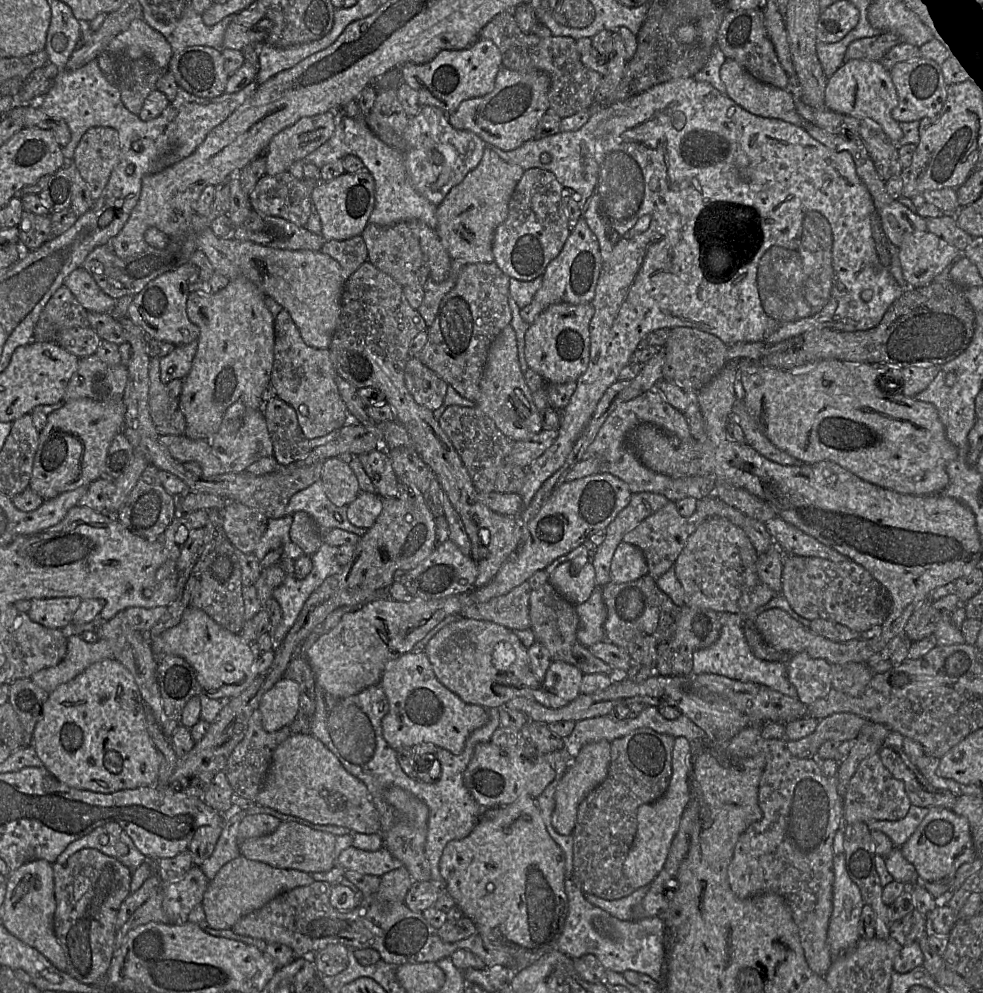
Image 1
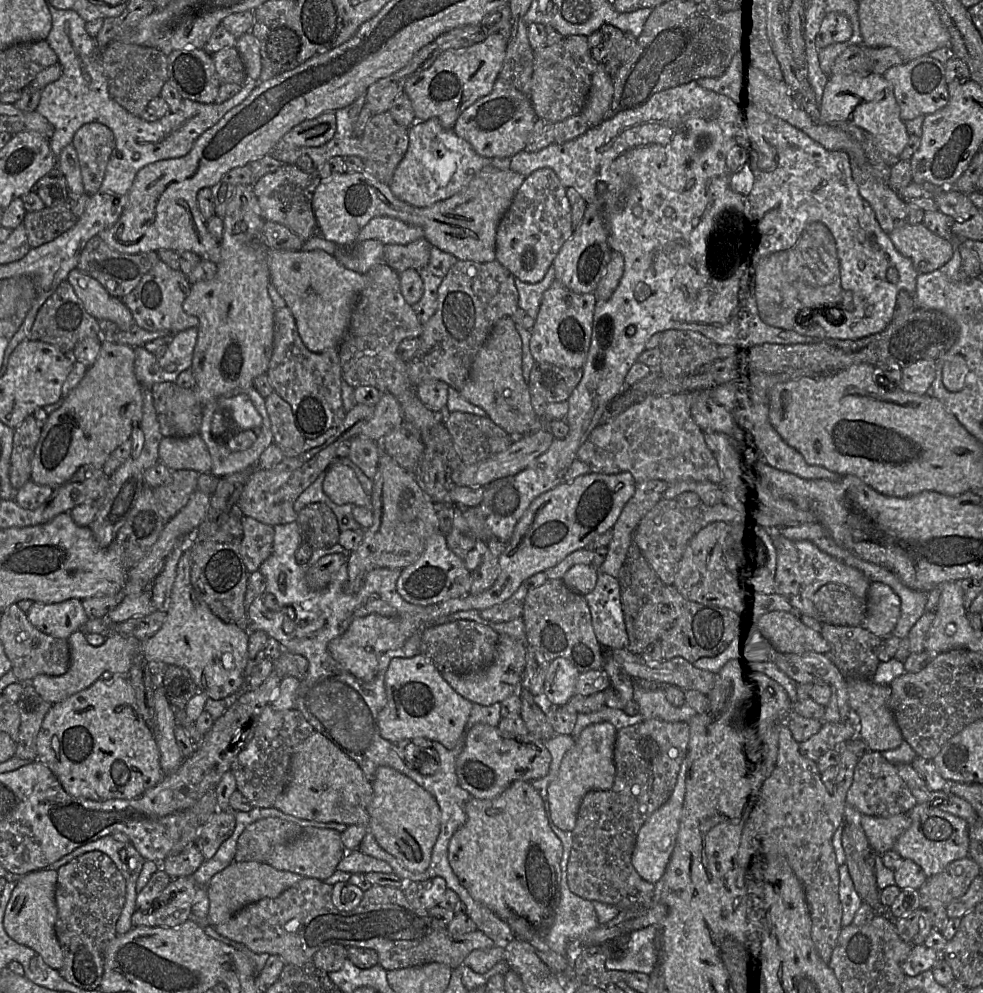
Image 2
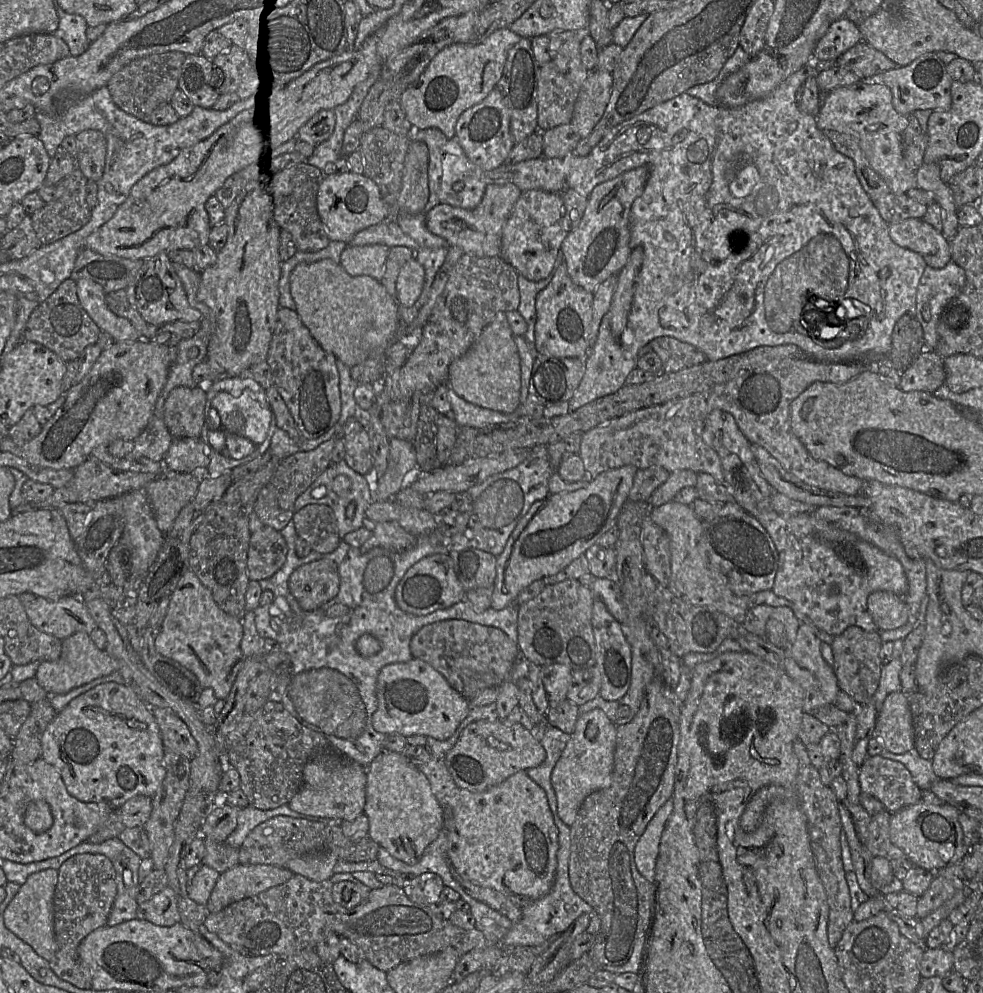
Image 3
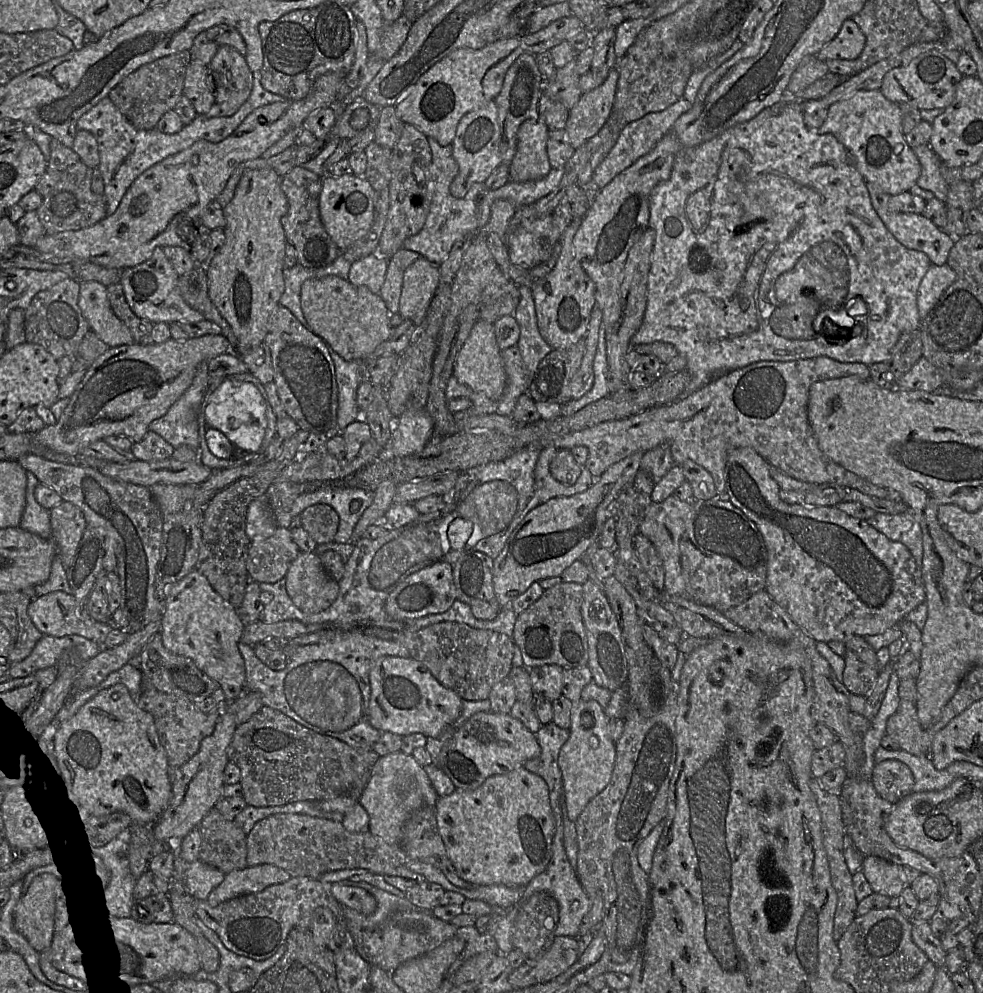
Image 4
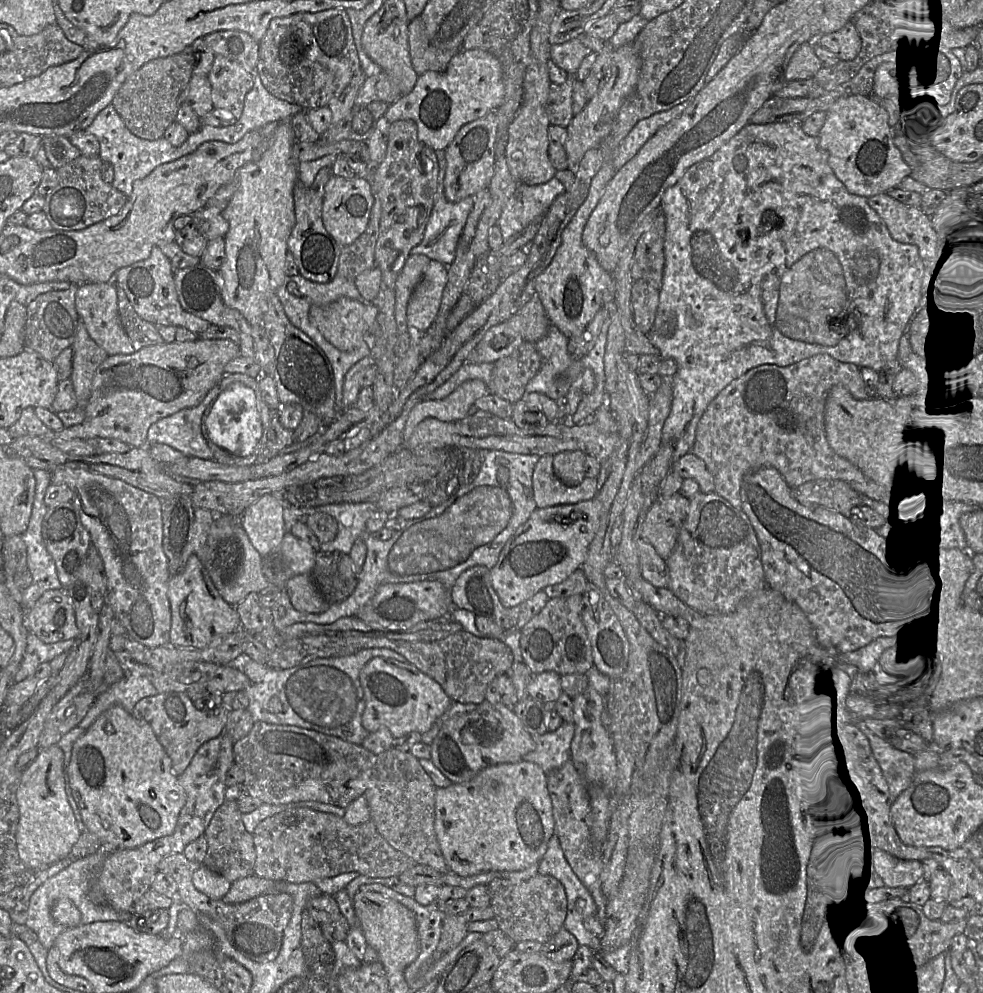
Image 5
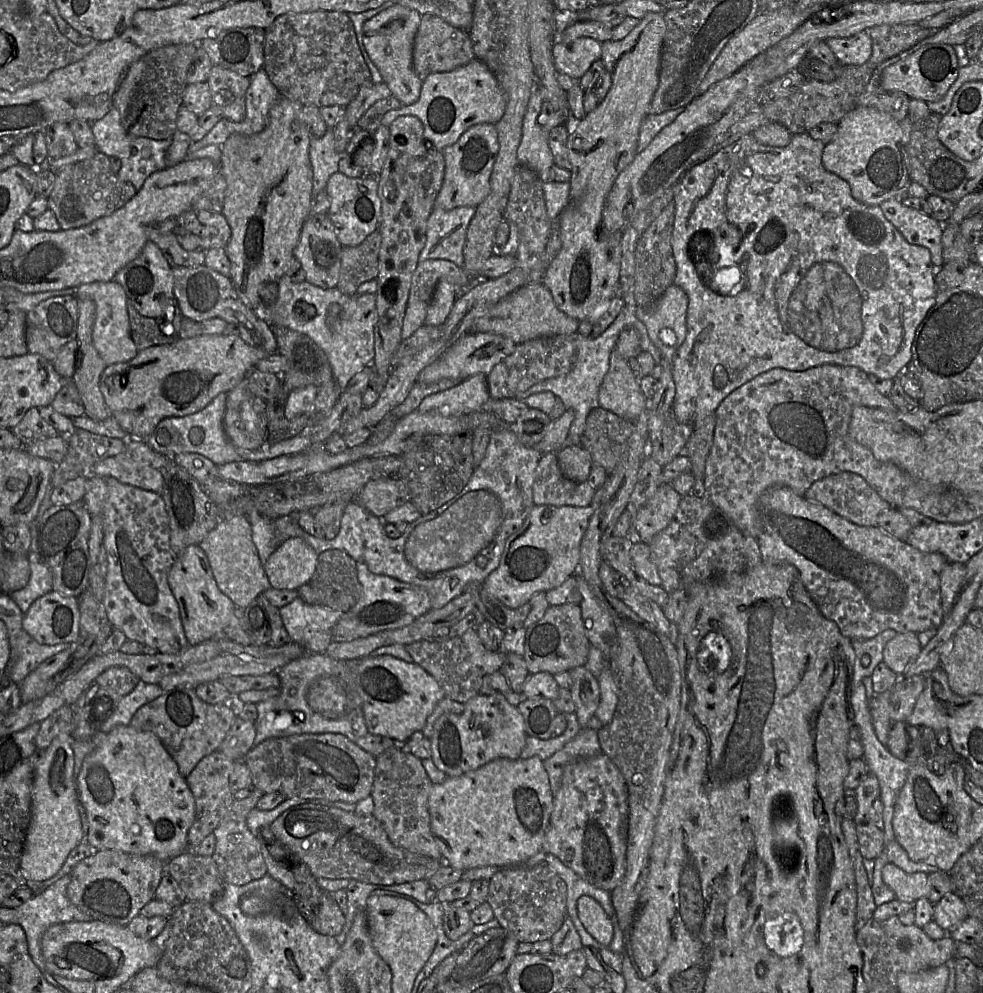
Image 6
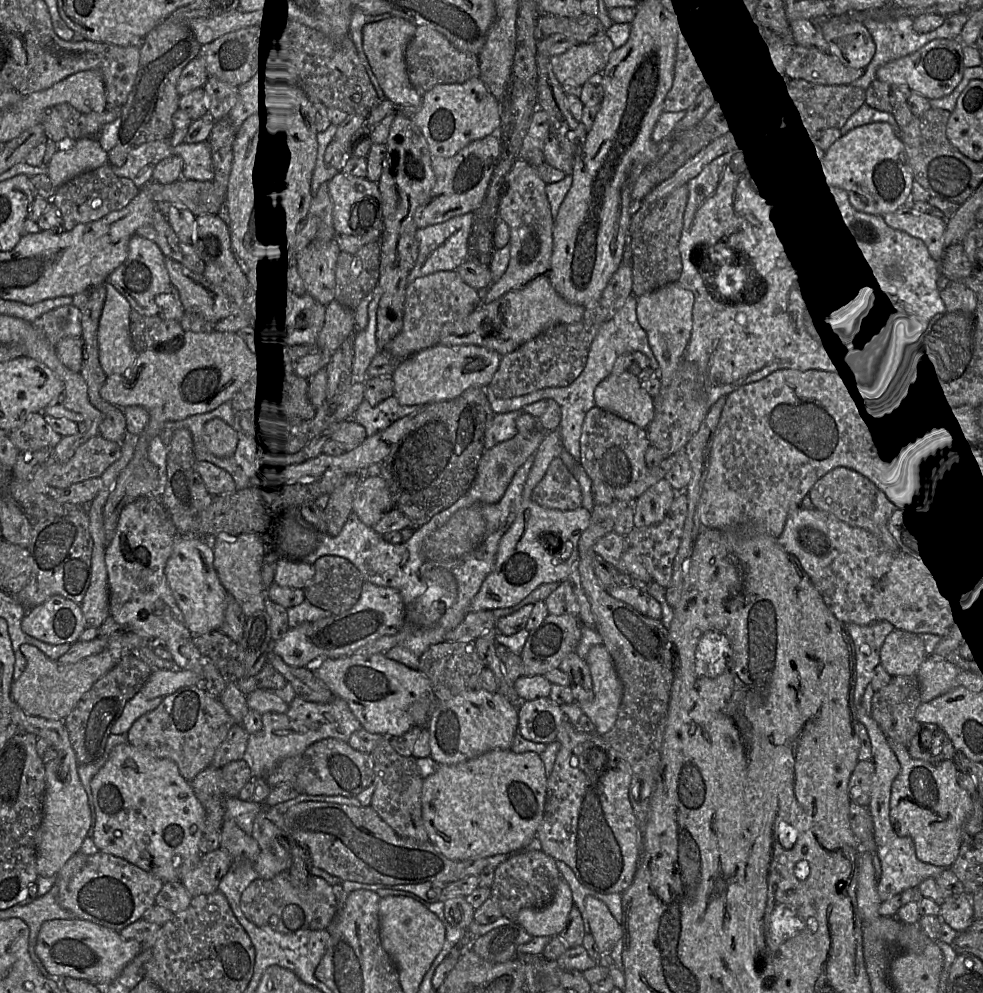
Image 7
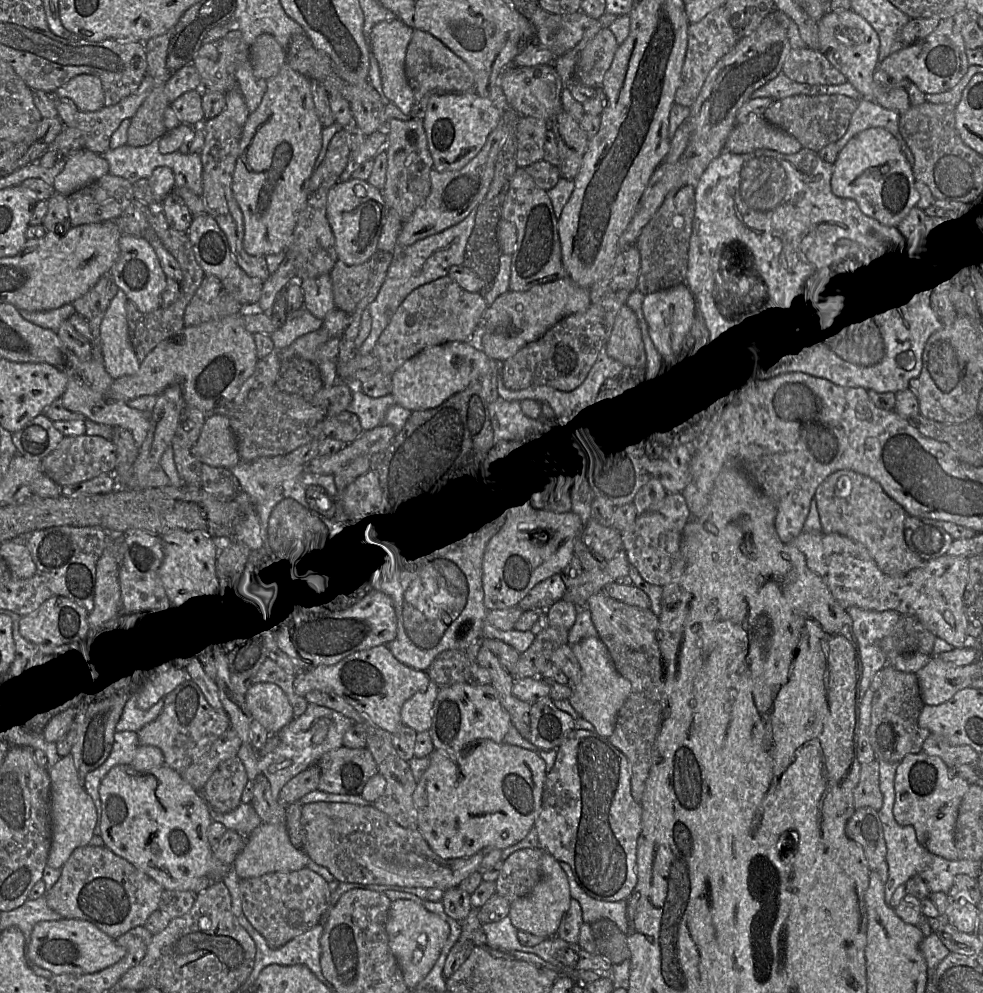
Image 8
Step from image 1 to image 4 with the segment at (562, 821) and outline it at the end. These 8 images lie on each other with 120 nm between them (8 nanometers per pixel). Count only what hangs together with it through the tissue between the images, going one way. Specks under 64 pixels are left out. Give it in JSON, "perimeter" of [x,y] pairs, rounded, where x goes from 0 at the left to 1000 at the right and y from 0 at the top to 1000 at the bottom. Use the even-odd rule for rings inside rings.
{"perimeter":[[[604,705],[582,707],[580,741],[568,761],[576,820],[585,828],[595,812],[620,790],[627,765],[627,752],[620,739],[620,723]]]}

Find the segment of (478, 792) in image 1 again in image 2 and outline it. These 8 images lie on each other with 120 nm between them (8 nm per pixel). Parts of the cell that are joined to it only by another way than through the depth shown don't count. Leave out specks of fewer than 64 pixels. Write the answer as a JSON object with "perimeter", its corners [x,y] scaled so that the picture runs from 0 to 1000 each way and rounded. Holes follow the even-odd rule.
{"perimeter":[[[485,728],[477,735],[472,754],[464,764],[464,779],[469,793],[480,803],[499,805],[511,800],[525,785],[540,788],[554,782],[561,766],[553,747],[541,739],[526,740]]]}

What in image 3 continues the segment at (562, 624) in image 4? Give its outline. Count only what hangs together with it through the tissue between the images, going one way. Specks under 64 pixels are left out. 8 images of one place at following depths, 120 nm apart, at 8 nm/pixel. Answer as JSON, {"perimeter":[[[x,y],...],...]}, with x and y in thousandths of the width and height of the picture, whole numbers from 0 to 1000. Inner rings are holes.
{"perimeter":[[[576,583],[553,591],[542,603],[527,610],[527,651],[540,669],[571,668],[583,676],[606,670],[606,651],[602,632],[604,599],[589,583]]]}

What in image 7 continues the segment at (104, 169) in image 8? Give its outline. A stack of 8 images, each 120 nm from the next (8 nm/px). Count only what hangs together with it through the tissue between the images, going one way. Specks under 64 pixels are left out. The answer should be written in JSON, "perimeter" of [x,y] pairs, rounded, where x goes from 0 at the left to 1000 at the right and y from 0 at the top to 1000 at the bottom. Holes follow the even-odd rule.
{"perimeter":[[[84,138],[78,142],[68,142],[59,146],[60,151],[54,156],[50,165],[45,166],[56,189],[82,174],[96,171],[111,163],[110,155],[100,140]]]}

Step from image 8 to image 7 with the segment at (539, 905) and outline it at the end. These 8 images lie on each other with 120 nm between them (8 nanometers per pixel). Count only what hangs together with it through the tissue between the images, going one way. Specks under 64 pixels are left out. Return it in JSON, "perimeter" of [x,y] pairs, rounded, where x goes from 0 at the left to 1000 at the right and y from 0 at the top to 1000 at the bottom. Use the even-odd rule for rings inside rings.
{"perimeter":[[[571,883],[561,908],[550,915],[530,915],[526,921],[525,930],[541,944],[567,943],[574,935],[582,912],[581,896],[576,886]]]}

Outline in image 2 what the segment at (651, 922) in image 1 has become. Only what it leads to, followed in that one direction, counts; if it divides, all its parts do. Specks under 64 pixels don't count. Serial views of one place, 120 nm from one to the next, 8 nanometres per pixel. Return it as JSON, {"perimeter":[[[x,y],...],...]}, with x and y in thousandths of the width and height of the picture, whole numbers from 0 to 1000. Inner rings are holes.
{"perimeter":[[[561,821],[557,827],[560,834],[570,845],[573,851],[573,860],[570,867],[571,883],[569,889],[570,905],[565,915],[564,925],[560,934],[553,938],[553,947],[557,954],[569,960],[582,965],[584,960],[591,954],[590,945],[597,939],[609,933],[607,921],[601,907],[593,905],[583,900],[577,890],[577,871],[580,863],[580,857],[583,849],[583,842],[581,837],[570,836],[562,827]],[[665,932],[639,941],[636,962],[630,967],[617,965],[616,978],[650,979],[660,982],[667,970],[667,939]]]}

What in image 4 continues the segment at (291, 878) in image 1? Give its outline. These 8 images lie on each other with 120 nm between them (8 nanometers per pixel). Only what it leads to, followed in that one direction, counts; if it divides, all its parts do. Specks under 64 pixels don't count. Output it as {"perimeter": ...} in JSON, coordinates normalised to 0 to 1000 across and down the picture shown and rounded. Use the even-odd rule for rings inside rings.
{"perimeter":[[[276,870],[239,876],[229,880],[227,888],[214,899],[211,908],[219,913],[246,901],[267,898],[272,893],[290,889],[295,884],[290,876]]]}

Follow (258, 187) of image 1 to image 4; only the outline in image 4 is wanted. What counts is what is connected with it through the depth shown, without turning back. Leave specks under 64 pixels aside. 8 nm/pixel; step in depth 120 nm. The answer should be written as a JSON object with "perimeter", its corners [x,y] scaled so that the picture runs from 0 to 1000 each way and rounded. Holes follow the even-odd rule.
{"perimeter":[[[305,167],[298,168],[286,181],[286,190],[293,202],[293,212],[286,220],[292,244],[296,245],[302,256],[302,265],[311,270],[328,270],[336,267],[346,256],[346,252],[338,243],[328,226],[325,212],[325,198],[328,188],[327,178],[319,173]]]}

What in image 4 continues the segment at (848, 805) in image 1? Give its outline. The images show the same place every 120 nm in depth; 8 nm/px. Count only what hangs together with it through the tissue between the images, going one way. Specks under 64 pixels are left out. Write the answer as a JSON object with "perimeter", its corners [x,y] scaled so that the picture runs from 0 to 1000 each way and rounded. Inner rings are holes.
{"perimeter":[[[904,764],[890,768],[886,787],[896,804],[910,810],[928,798],[930,781],[922,769]]]}

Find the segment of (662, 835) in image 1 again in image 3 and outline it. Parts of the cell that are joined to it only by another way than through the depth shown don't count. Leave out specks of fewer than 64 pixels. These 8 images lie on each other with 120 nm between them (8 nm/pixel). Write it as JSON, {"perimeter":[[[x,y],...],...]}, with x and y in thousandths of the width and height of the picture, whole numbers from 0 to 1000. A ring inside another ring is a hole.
{"perimeter":[[[681,805],[660,828],[646,852],[645,867],[648,876],[657,886],[663,889],[666,888],[672,843],[685,814],[685,805]]]}

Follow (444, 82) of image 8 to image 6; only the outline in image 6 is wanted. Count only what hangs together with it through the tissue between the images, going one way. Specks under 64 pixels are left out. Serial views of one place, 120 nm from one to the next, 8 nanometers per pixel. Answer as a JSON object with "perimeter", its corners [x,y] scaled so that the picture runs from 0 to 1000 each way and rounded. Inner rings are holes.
{"perimeter":[[[432,14],[427,17],[420,44],[419,65],[429,83],[438,75],[458,73],[482,58],[480,43],[474,31],[462,28],[442,15]]]}

